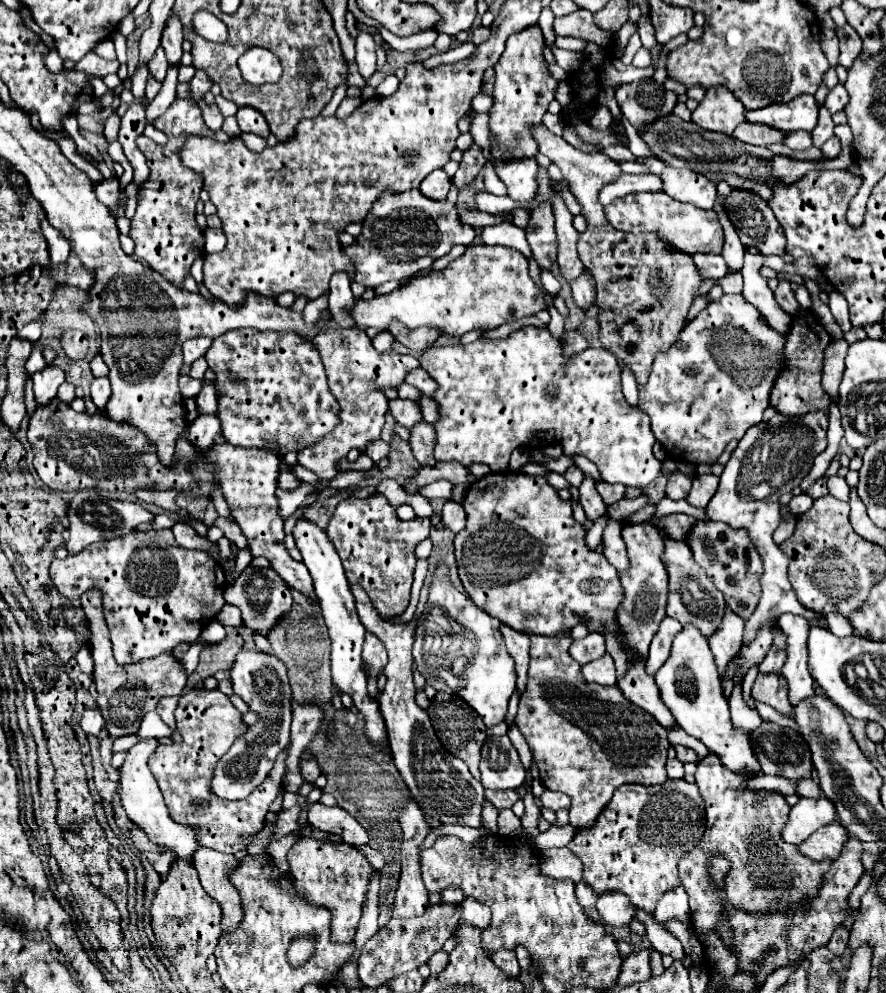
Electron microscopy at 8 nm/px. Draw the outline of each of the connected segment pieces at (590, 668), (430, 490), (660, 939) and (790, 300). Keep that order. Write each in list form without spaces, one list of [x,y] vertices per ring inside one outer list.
[[[610,654],[600,656],[592,664],[584,664],[582,666],[582,674],[584,674],[586,680],[592,680],[596,684],[616,684],[614,660],[610,658]]]
[[[438,480],[420,489],[419,493],[430,500],[441,498],[448,501],[452,500],[453,487],[454,485],[446,480]]]
[[[662,926],[648,928],[648,940],[652,942],[652,948],[660,954],[668,954],[674,960],[684,960],[684,950],[680,940],[676,940],[672,934],[668,934]]]
[[[780,282],[778,288],[774,290],[774,298],[782,306],[782,310],[786,310],[786,312],[794,312],[798,308],[798,302],[794,298],[790,282]]]

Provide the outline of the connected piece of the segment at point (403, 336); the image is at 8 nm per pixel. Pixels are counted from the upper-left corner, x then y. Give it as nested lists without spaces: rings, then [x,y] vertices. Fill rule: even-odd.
[[[392,324],[392,328],[388,330],[396,342],[404,344],[410,350],[426,350],[430,348],[438,338],[440,332],[436,332],[436,328],[404,328],[402,324]]]

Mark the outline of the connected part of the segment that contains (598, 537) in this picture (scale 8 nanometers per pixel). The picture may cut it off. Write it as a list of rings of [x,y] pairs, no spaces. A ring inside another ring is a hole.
[[[606,513],[602,518],[600,518],[600,520],[596,520],[596,522],[593,523],[592,528],[586,532],[586,546],[588,546],[590,550],[596,550],[596,548],[598,548],[598,544],[602,542],[603,530],[608,519],[609,516]]]

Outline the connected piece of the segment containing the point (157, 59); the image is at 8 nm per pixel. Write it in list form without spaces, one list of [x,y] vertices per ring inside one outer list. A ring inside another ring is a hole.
[[[158,48],[156,50],[156,54],[154,54],[154,58],[150,60],[150,74],[158,80],[158,82],[162,82],[164,78],[166,78],[166,70],[168,70],[168,62],[166,62],[166,56],[164,56],[164,50],[162,48]]]

